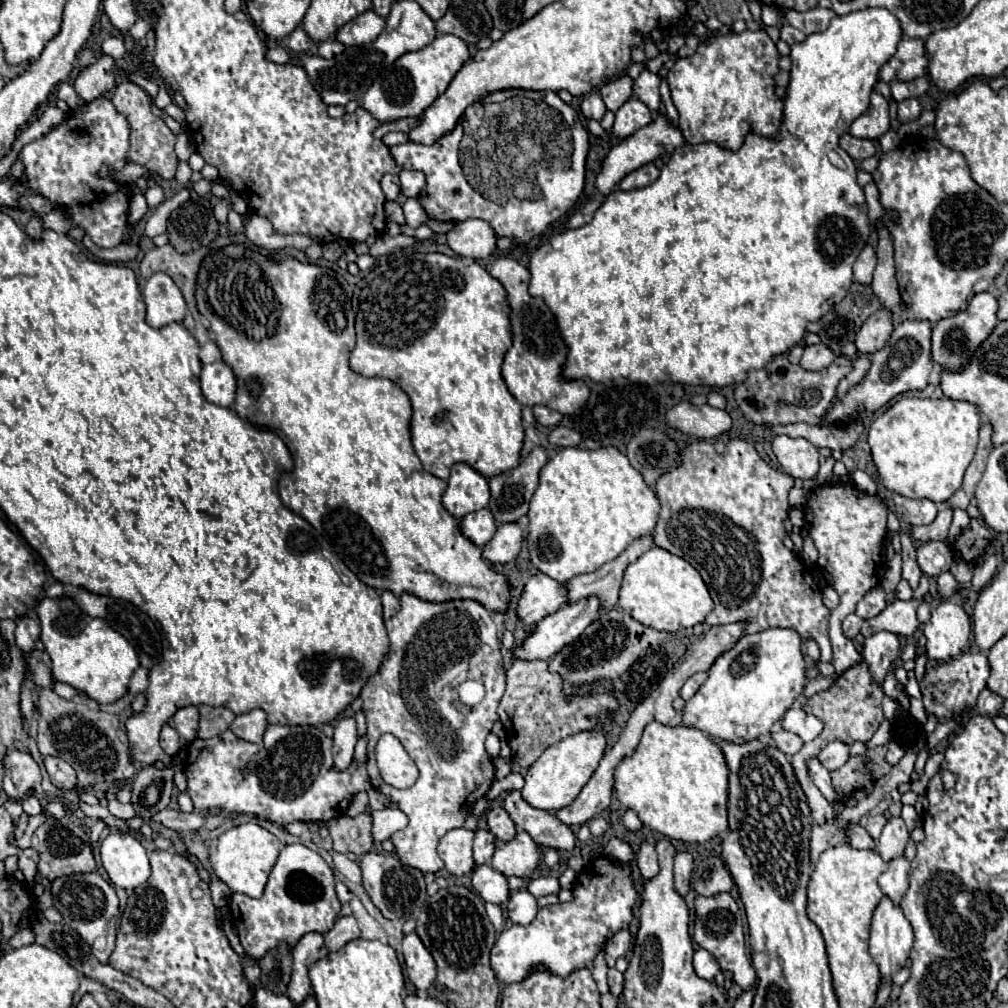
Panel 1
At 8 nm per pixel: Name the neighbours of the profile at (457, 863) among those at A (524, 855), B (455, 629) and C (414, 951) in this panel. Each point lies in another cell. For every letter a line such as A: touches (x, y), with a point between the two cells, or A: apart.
A: apart
B: touches (438, 843)
C: apart

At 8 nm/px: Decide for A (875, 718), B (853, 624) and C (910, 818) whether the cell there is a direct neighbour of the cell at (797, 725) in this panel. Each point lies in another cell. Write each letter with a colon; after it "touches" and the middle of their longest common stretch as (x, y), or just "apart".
A: touches (817, 719)
B: apart
C: apart

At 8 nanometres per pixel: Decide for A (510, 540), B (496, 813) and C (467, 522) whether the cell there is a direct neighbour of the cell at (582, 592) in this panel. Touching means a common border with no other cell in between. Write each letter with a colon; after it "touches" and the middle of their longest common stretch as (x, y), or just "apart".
A: apart
B: apart
C: apart

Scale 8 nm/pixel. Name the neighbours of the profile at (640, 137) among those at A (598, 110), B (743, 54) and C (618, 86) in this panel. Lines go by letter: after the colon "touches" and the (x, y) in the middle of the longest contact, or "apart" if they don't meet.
A: apart
B: touches (682, 133)
C: apart

